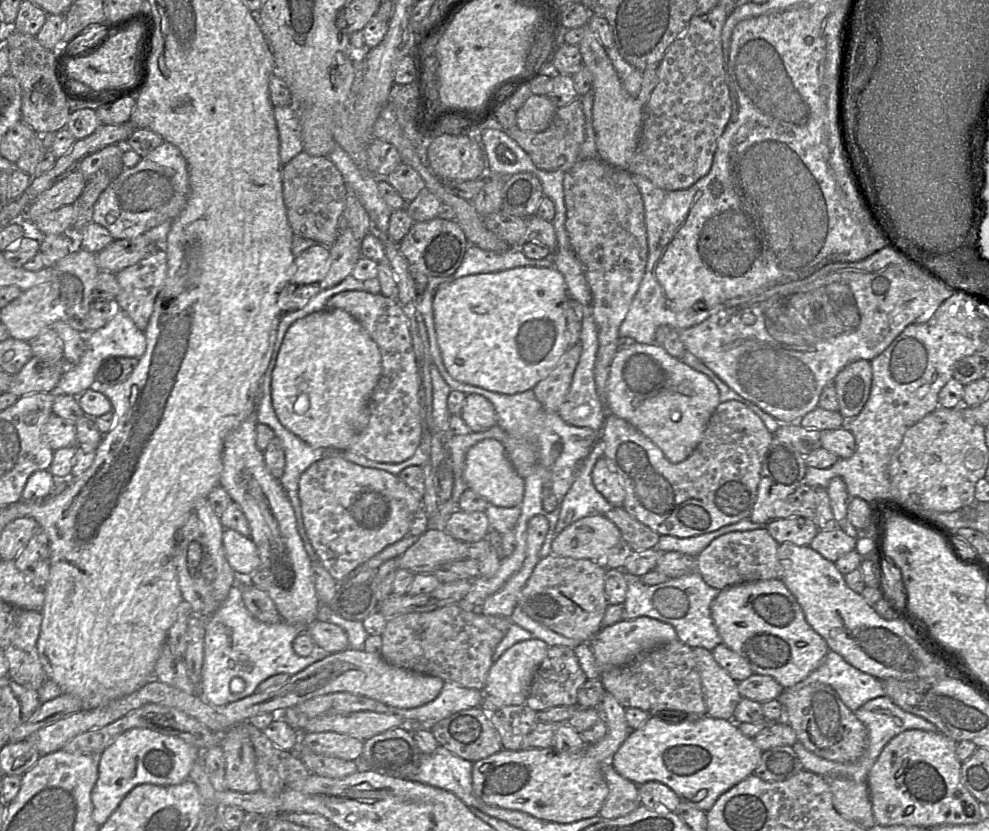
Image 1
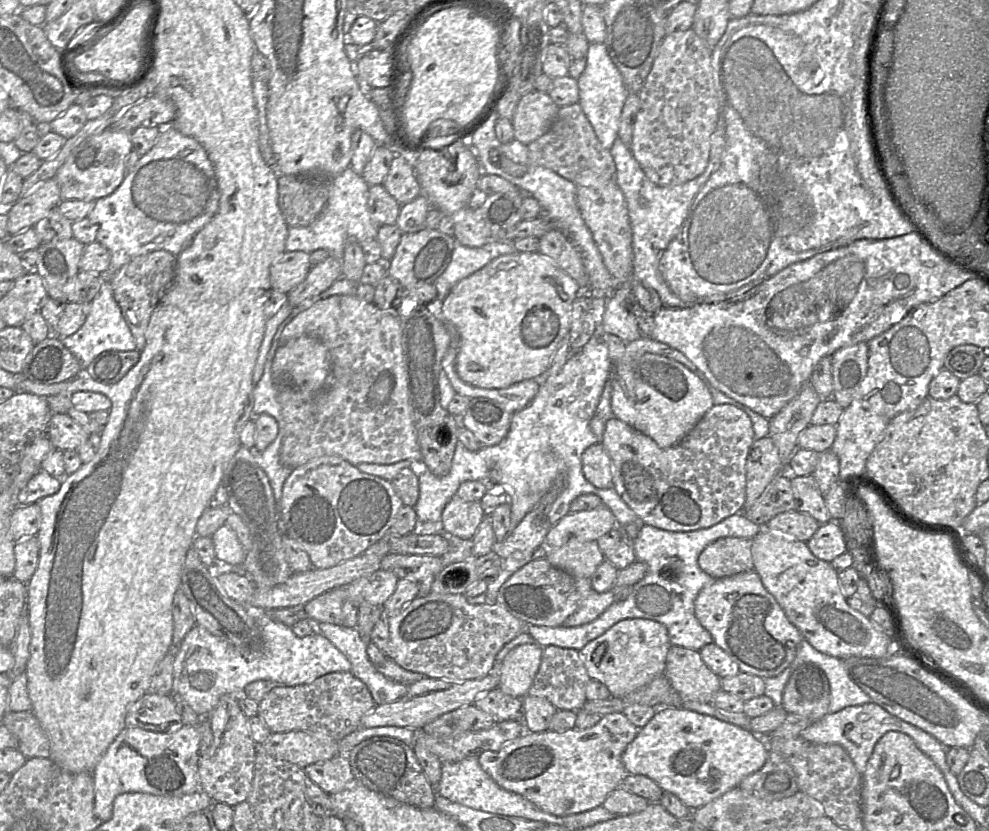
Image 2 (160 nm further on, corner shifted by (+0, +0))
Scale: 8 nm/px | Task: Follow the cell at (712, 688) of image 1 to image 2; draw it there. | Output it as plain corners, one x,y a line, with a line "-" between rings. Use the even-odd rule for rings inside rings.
684,647
669,648
664,675
680,696
689,700
711,703
714,695
721,690
721,678
704,663
699,651

